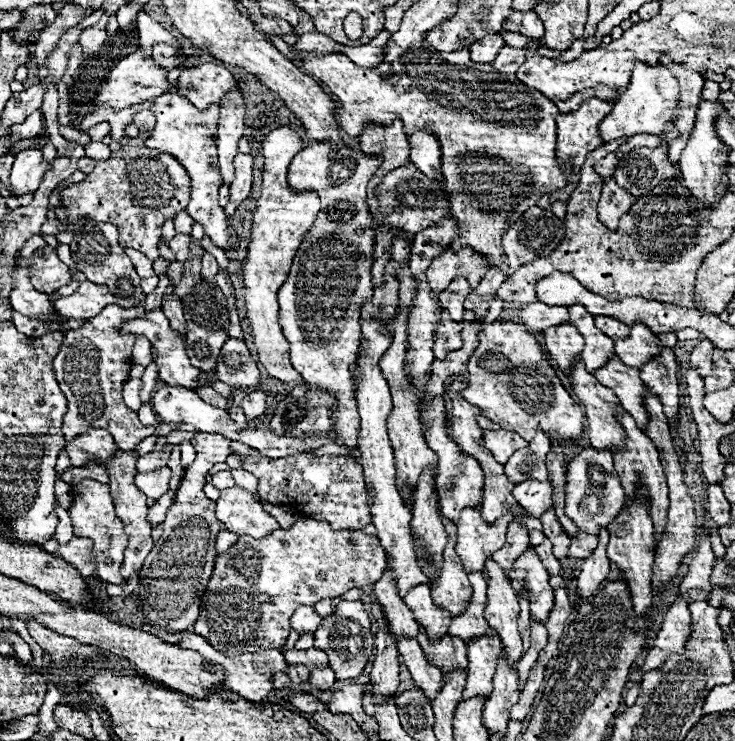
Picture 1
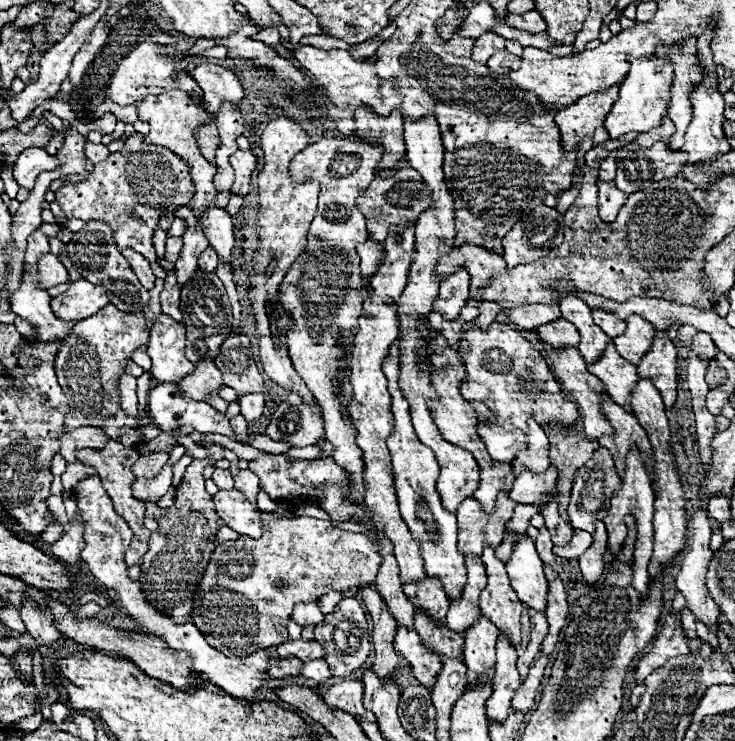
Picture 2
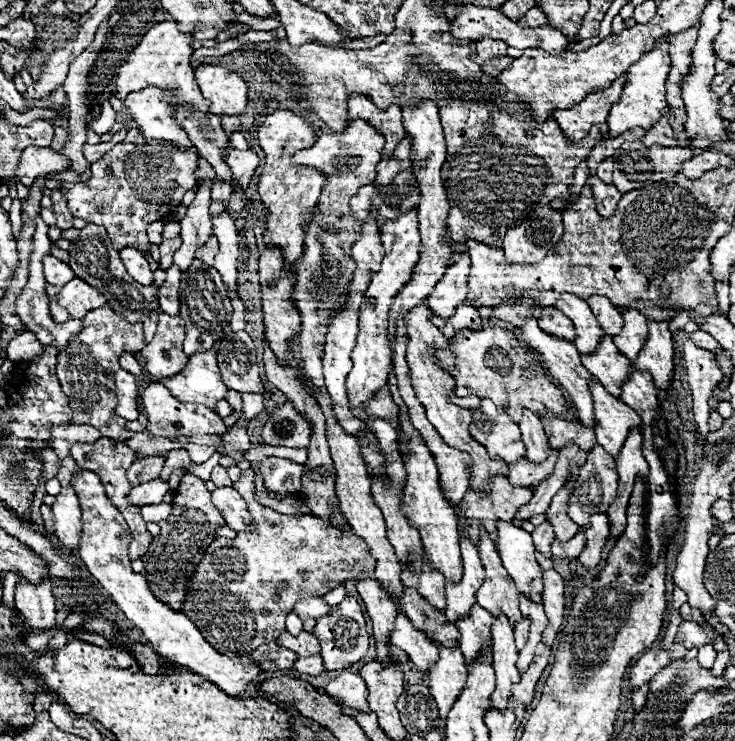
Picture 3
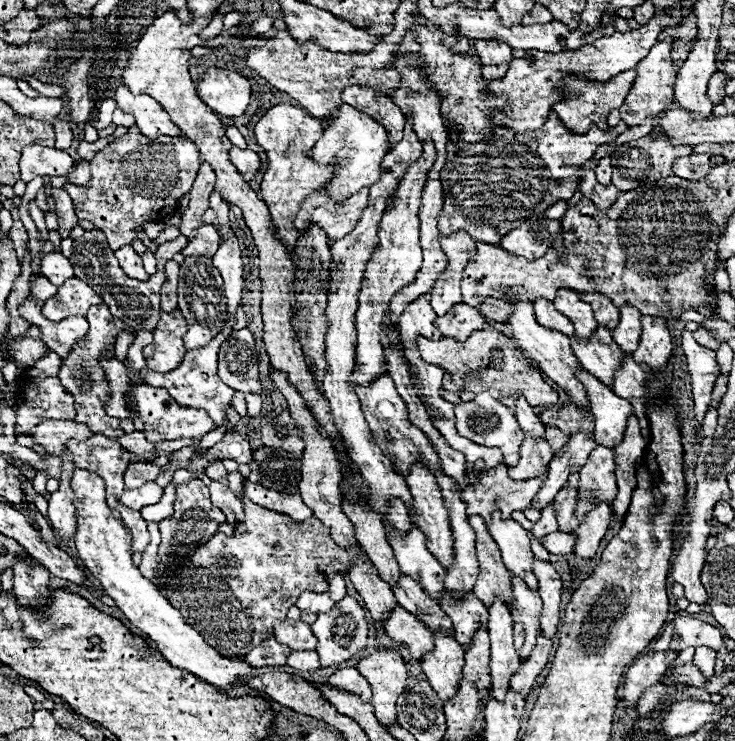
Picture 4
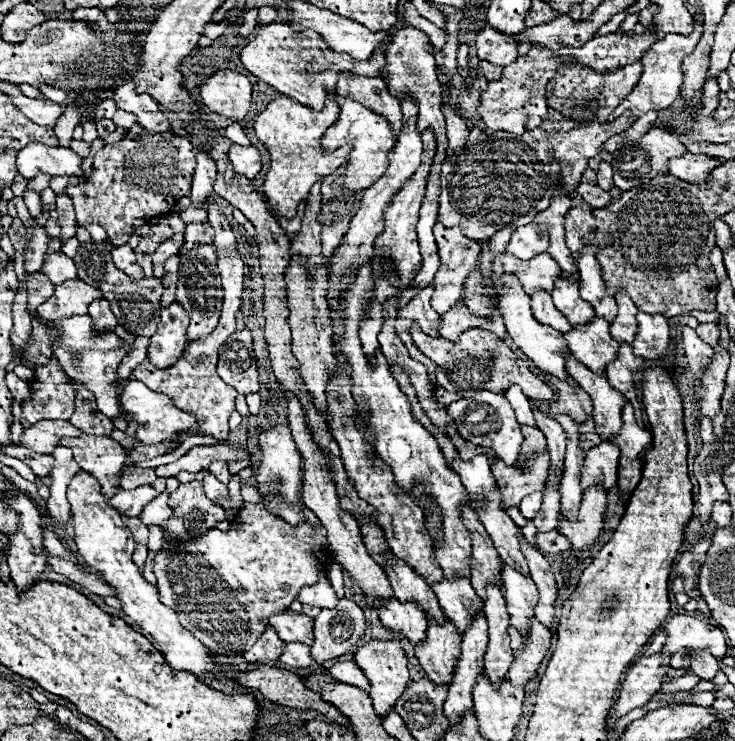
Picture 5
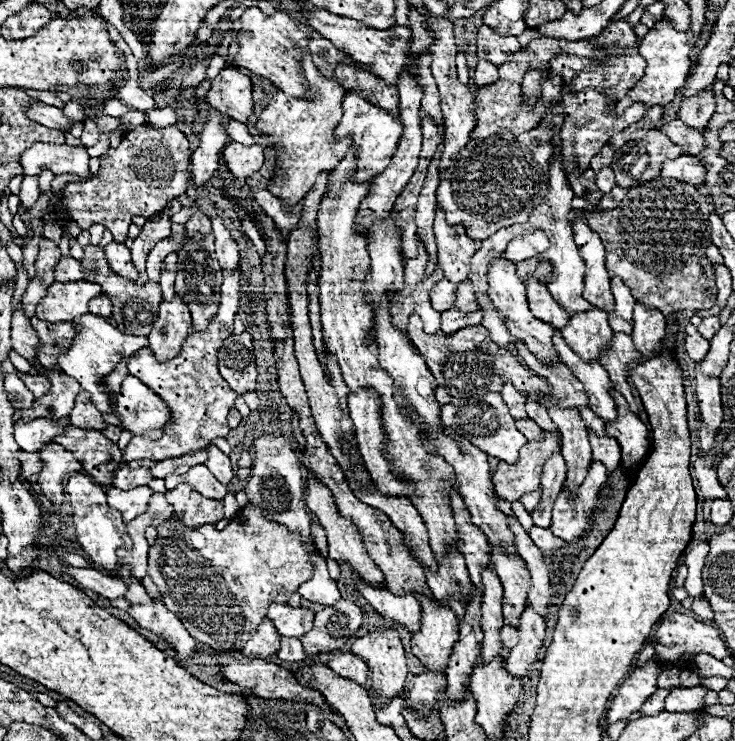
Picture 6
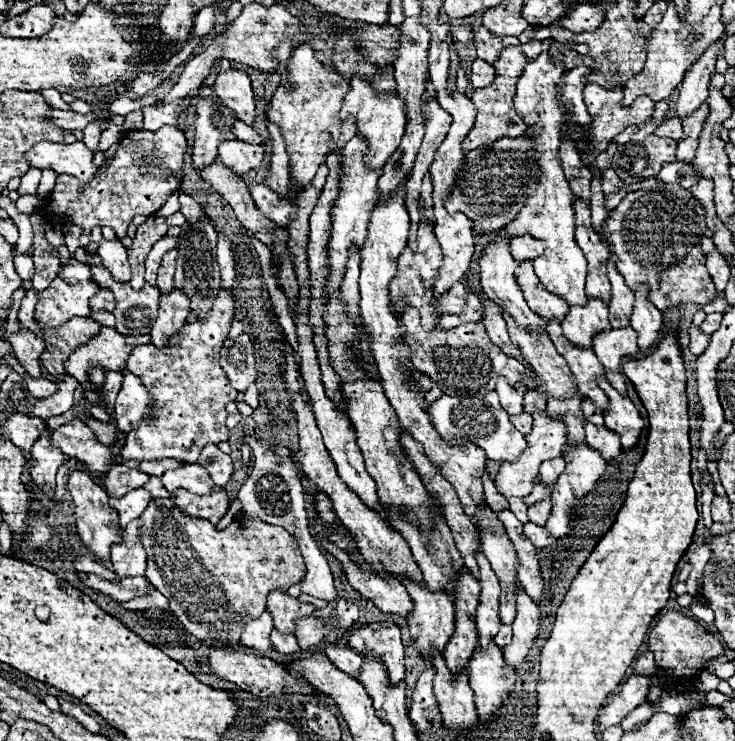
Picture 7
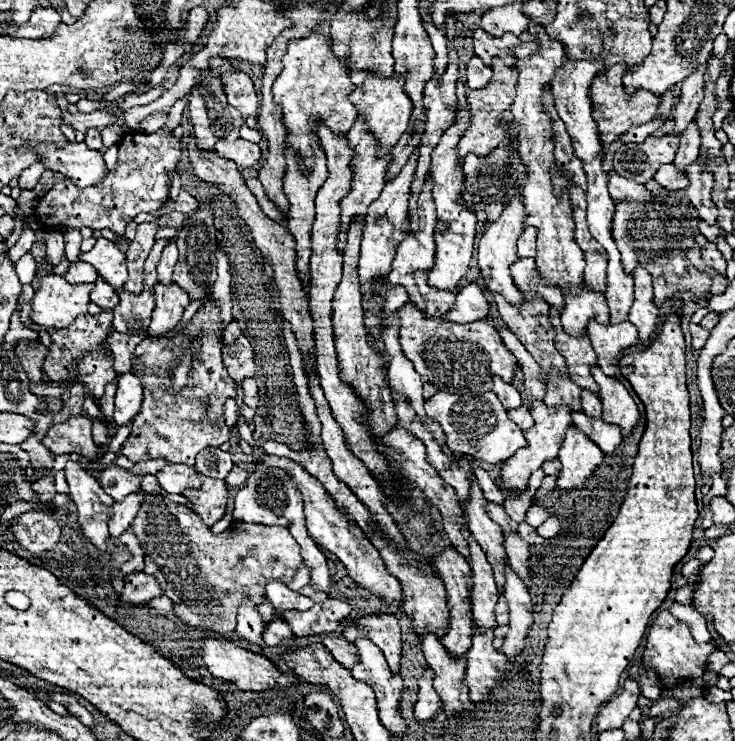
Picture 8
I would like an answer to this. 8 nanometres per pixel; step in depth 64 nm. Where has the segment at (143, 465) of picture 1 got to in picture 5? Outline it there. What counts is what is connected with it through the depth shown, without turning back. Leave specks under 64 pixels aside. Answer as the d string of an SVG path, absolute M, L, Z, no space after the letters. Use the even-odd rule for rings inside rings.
M128 466L122 476L120 476L120 488L122 490L132 490L144 484L152 484L156 480L154 468L138 468L138 466Z

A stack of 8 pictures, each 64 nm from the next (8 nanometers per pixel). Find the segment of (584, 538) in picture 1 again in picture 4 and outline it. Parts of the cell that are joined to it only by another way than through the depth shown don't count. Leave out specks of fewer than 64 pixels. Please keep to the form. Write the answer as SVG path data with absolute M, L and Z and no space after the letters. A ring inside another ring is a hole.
M552 532L544 540L544 548L550 554L556 554L556 556L574 554L574 546L576 546L576 536L566 536L566 534L560 534L560 532Z

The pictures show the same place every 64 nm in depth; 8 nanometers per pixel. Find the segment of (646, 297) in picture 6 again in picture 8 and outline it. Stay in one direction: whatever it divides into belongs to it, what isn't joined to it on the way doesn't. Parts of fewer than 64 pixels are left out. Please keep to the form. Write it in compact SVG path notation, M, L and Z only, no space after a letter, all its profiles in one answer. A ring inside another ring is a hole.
M648 180L644 186L650 192L648 200L644 202L624 200L616 204L612 220L612 238L616 240L616 246L620 250L622 268L634 274L636 264L642 264L642 268L650 272L656 306L662 306L664 302L680 294L692 294L702 300L712 298L710 278L704 276L704 272L696 270L686 256L686 250L696 244L694 238L698 234L698 220L700 220L698 210L692 204L684 204L678 198L678 190L666 190L656 180Z

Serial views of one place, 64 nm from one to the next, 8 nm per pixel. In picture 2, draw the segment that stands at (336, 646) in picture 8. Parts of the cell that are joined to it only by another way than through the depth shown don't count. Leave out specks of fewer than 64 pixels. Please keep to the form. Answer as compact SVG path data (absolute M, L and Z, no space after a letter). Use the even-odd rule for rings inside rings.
M342 680L330 686L330 690L324 694L324 702L330 708L340 708L342 712L348 712L356 718L374 720L374 714L362 706L362 692L364 686L360 680Z

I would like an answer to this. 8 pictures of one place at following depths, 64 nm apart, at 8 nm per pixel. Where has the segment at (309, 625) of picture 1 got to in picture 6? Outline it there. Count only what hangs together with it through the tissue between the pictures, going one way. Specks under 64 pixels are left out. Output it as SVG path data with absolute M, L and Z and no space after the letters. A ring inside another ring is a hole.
M312 548L312 554L310 554L310 560L314 562L314 574L308 582L304 582L300 588L298 588L298 594L304 598L304 600L310 600L310 602L316 602L316 604L322 604L322 606L328 606L328 604L336 604L336 600L340 600L340 592L336 588L336 584L330 580L328 576L328 570L326 570L326 558L320 556L316 552L316 548Z

